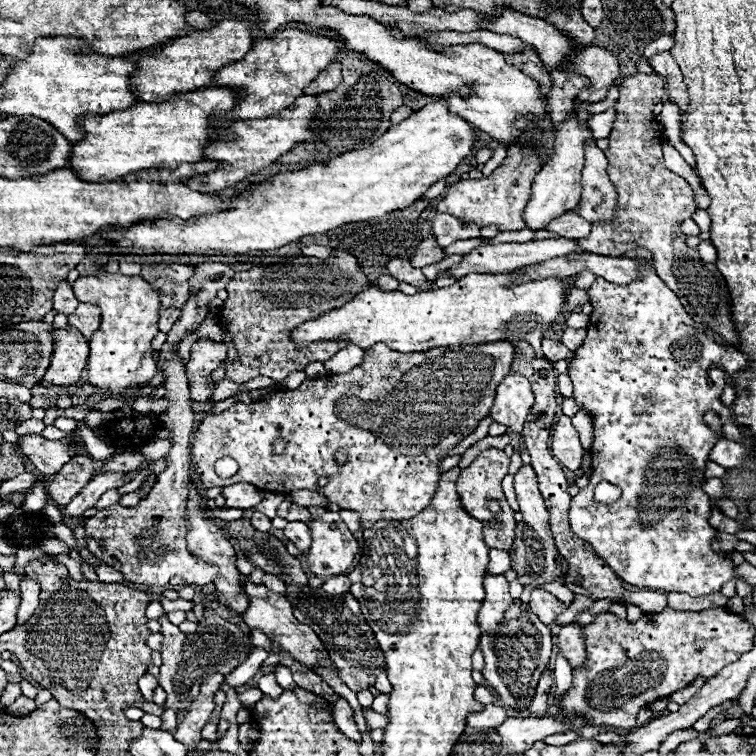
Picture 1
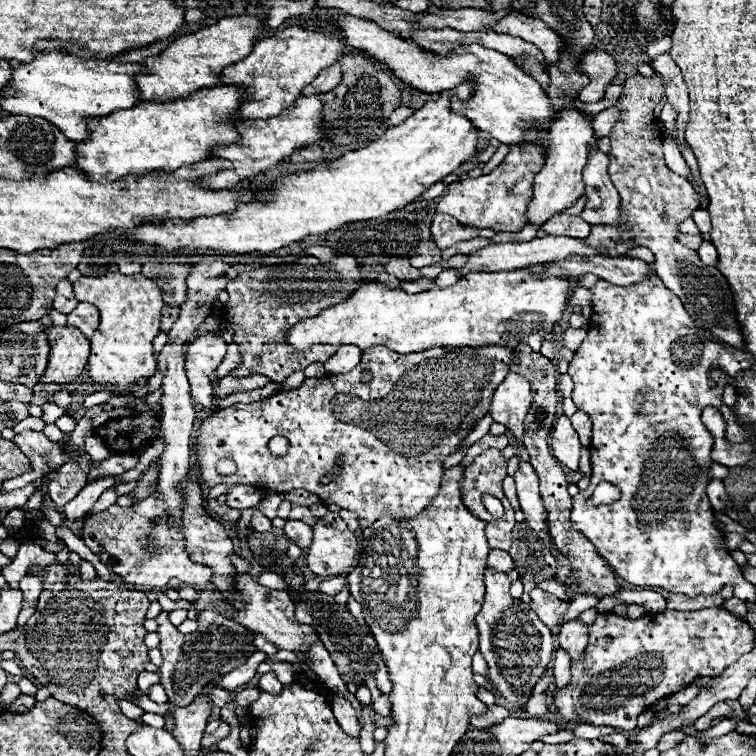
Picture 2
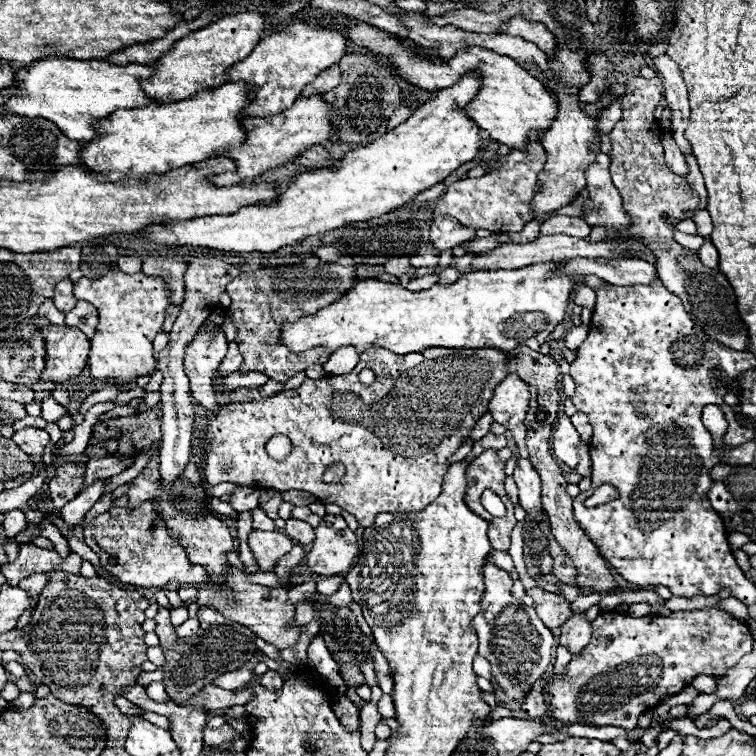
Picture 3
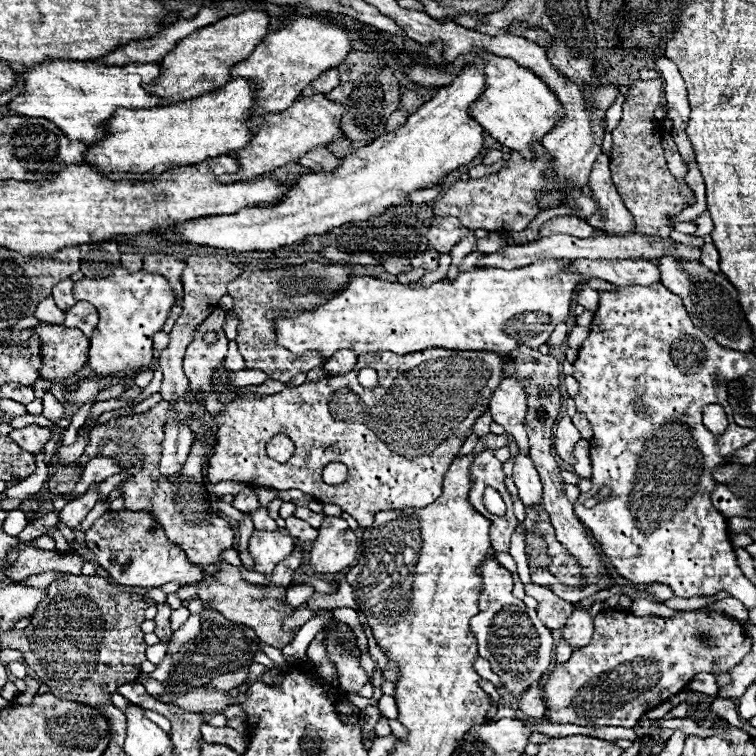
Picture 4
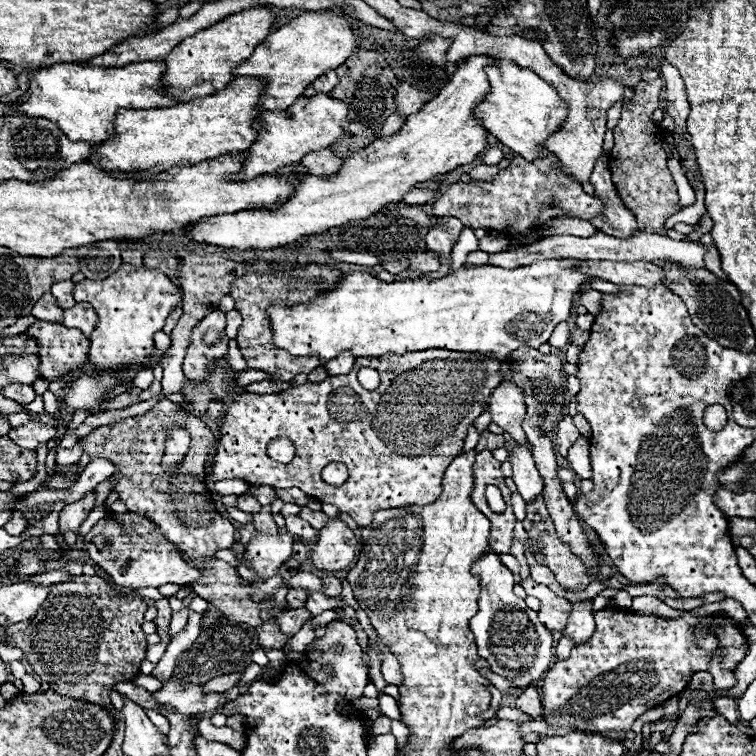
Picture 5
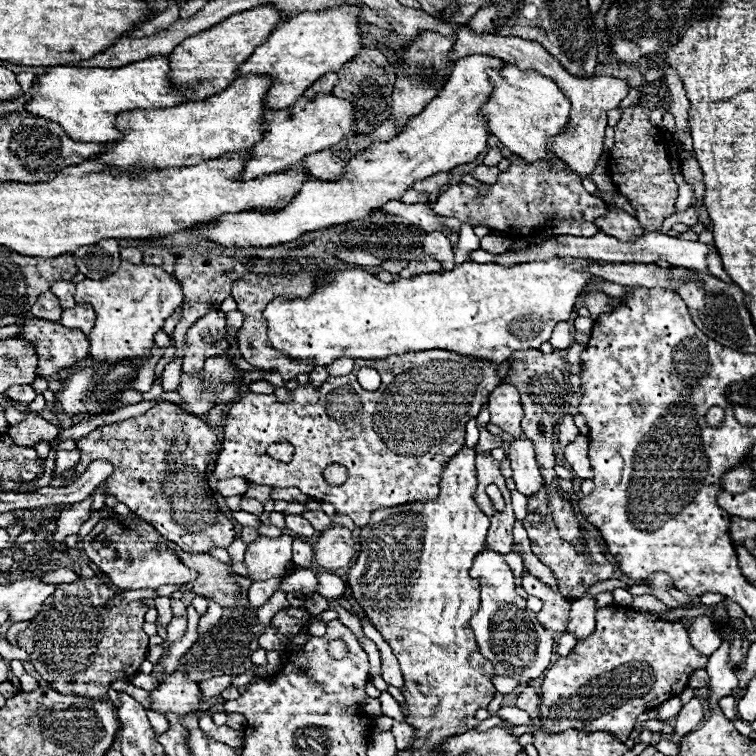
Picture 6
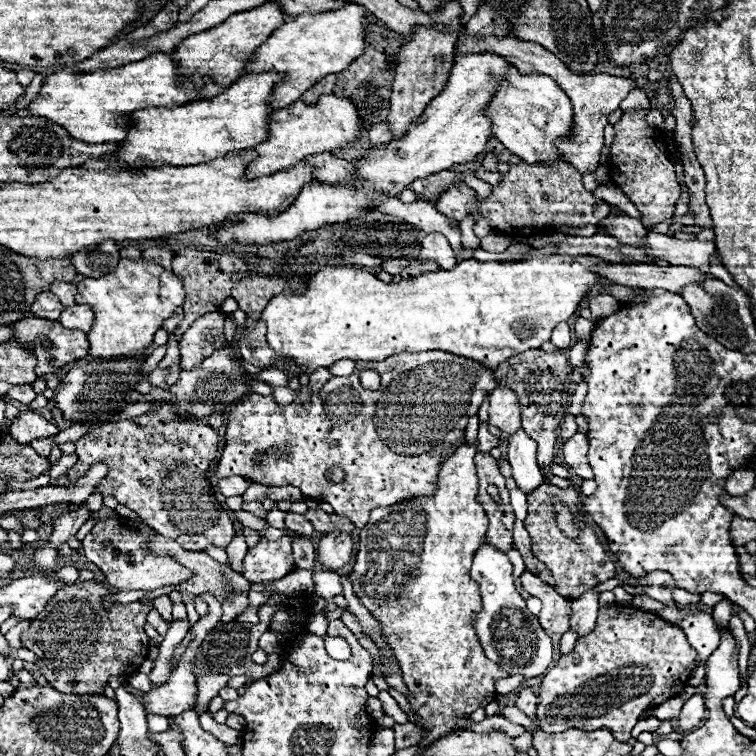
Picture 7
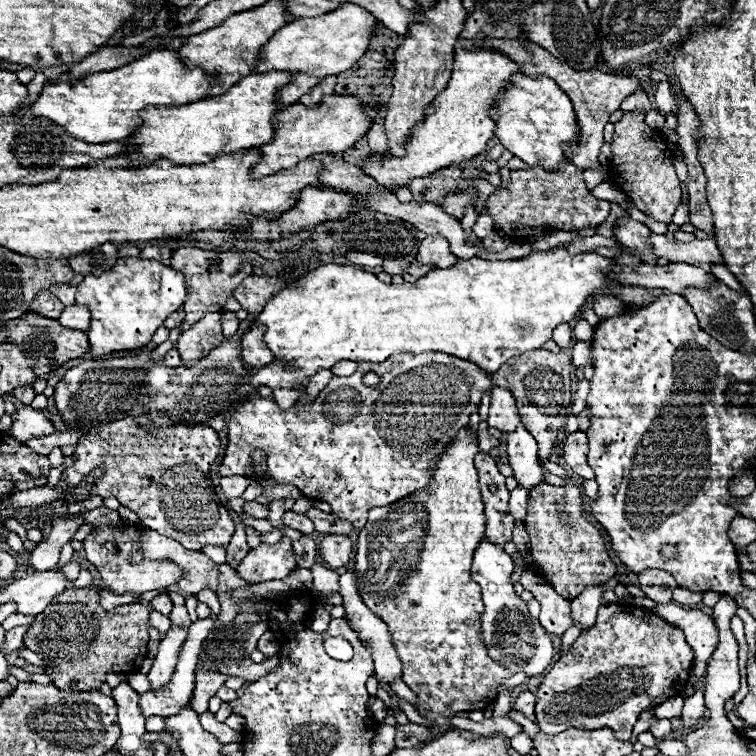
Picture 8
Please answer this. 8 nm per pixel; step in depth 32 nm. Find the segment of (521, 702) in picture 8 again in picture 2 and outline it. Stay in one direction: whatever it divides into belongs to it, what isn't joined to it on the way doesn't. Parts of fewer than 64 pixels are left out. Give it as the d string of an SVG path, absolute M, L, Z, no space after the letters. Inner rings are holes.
M542 676L542 680L536 684L530 700L524 704L524 710L532 716L532 718L542 718L546 712L548 712L548 706L546 706L546 690L548 690L548 684L550 684L550 676Z

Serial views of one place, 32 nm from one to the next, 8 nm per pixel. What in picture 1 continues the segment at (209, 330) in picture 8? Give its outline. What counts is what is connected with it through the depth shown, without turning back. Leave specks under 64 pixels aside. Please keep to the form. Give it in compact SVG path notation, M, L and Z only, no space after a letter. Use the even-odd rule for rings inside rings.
M200 338L190 348L190 360L186 362L186 374L190 380L190 396L196 402L212 406L208 400L212 394L210 386L210 374L220 368L220 364L226 360L226 344L214 342L210 338Z

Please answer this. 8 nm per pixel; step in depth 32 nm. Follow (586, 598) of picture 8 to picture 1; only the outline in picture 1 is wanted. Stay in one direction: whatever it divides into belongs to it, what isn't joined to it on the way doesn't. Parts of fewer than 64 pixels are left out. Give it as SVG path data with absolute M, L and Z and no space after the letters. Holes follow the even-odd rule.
M564 624L558 632L558 648L568 658L570 666L584 664L586 652L584 652L584 626L582 624Z

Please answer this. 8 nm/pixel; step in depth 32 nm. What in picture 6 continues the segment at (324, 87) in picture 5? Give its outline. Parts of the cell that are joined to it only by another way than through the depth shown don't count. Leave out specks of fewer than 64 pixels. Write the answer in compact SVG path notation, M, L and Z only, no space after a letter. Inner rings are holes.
M330 72L330 74L322 76L320 80L316 80L316 82L312 84L312 86L304 92L304 98L306 98L306 100L314 100L318 94L330 94L332 88L334 88L334 84L336 84L336 74Z

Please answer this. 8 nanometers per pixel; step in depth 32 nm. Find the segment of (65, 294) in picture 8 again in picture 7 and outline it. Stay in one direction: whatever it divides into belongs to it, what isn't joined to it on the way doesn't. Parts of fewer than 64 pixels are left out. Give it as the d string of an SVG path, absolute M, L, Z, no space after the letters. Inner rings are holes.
M60 282L52 284L50 292L56 294L64 306L72 306L74 304L74 294L76 294L76 286L74 284L70 284L70 282L68 284L60 284Z

